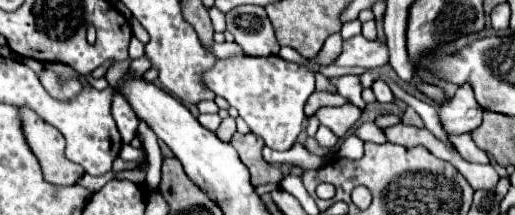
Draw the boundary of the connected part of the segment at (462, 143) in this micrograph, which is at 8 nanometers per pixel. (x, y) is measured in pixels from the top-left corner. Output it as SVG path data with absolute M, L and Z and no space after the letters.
M462 134L462 136L458 136L458 138L452 138L452 142L458 142L458 152L460 152L460 156L464 158L464 160L468 160L468 162L476 162L476 164L488 164L490 160L488 160L488 156L484 154L484 150L480 150L476 144L474 144L474 140L472 140L472 136L470 134Z

